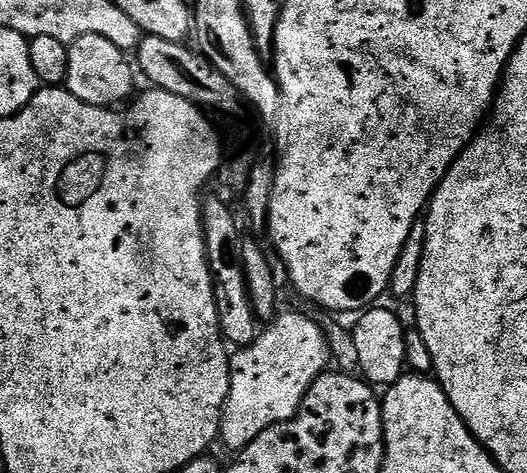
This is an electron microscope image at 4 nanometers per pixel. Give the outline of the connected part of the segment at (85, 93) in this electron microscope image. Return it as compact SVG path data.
M83 34L81 37L77 38L68 46L68 53L69 53L69 69L67 70L67 82L65 84L66 90L73 93L75 97L77 97L78 100L85 101L86 104L89 105L97 105L98 107L117 107L121 104L124 104L125 102L128 102L132 95L134 94L134 91L136 90L135 87L135 75L137 79L137 73L134 69L134 66L131 65L127 61L128 56L126 55L126 52L123 52L119 50L117 45L113 45L111 41L108 41L105 39L105 37L101 37L100 34Z

